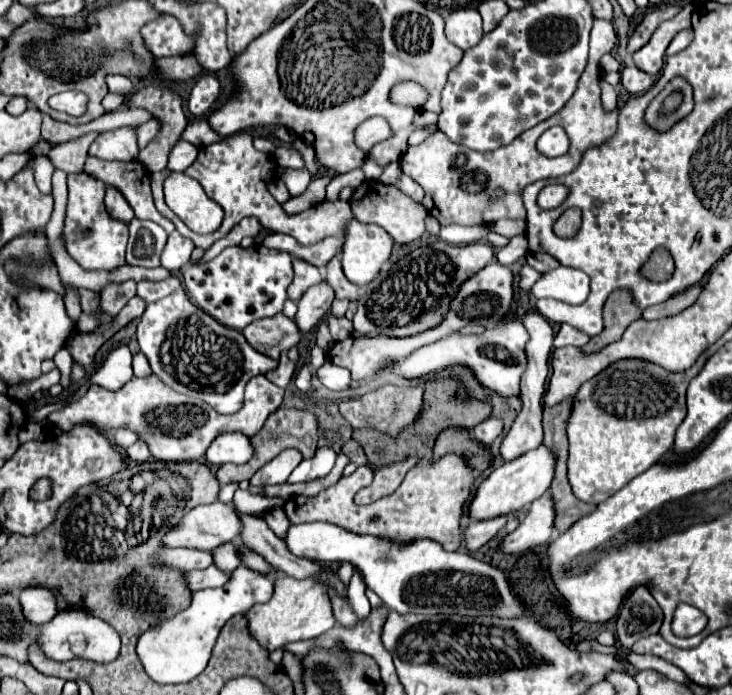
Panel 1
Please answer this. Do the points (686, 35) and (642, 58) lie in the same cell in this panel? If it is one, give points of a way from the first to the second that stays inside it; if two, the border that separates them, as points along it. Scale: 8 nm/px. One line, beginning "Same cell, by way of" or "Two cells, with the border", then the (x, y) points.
Two cells, with the border (666, 56), (665, 53), (672, 38), (680, 30), (691, 27)

